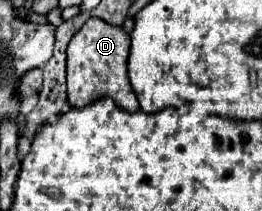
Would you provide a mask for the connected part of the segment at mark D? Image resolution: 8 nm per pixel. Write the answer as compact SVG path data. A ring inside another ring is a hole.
M88 18L68 44L66 78L68 78L68 102L72 108L84 108L90 102L112 98L118 108L126 112L138 112L138 100L128 82L128 50L130 36L122 26L110 26L100 18Z

